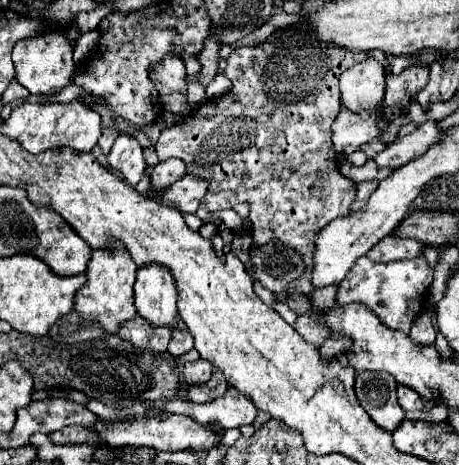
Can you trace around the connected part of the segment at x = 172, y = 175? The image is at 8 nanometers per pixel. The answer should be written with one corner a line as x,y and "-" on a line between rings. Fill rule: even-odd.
169,158
165,162
159,162
151,172
151,188
149,196
167,190
173,182
177,182
185,174
185,164
179,162
179,158

